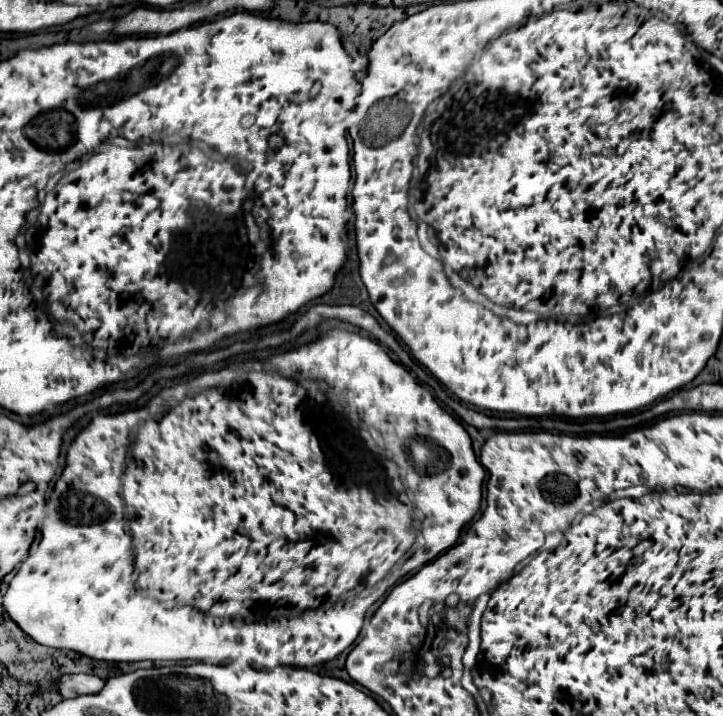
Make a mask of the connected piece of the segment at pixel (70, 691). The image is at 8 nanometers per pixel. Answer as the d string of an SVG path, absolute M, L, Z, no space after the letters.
M63 675L57 683L59 695L63 699L87 695L87 693L97 693L97 691L101 691L103 685L105 685L105 681L95 675Z

